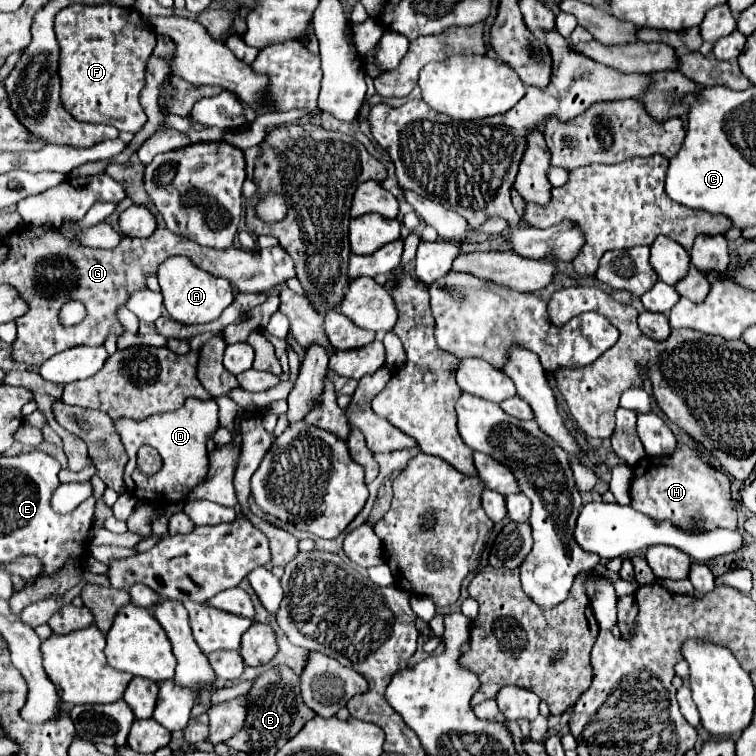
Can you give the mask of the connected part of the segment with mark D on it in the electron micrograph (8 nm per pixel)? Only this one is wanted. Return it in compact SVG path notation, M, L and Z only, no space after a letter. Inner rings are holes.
M188 398L186 404L180 410L168 412L168 414L154 414L152 418L146 418L144 422L128 422L122 418L122 422L114 422L116 430L124 442L124 448L130 456L126 464L126 490L134 494L136 498L144 502L154 504L178 504L186 500L186 494L204 482L208 472L208 456L206 456L206 440L214 436L218 430L218 406L216 400L196 400ZM150 444L156 448L162 456L162 468L154 476L140 474L140 468L136 464L138 448Z

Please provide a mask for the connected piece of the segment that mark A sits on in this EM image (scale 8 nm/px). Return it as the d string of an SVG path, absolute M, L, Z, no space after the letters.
M166 258L158 270L158 282L164 296L164 308L180 324L206 324L216 320L234 300L230 282L204 270L196 270L186 258Z

